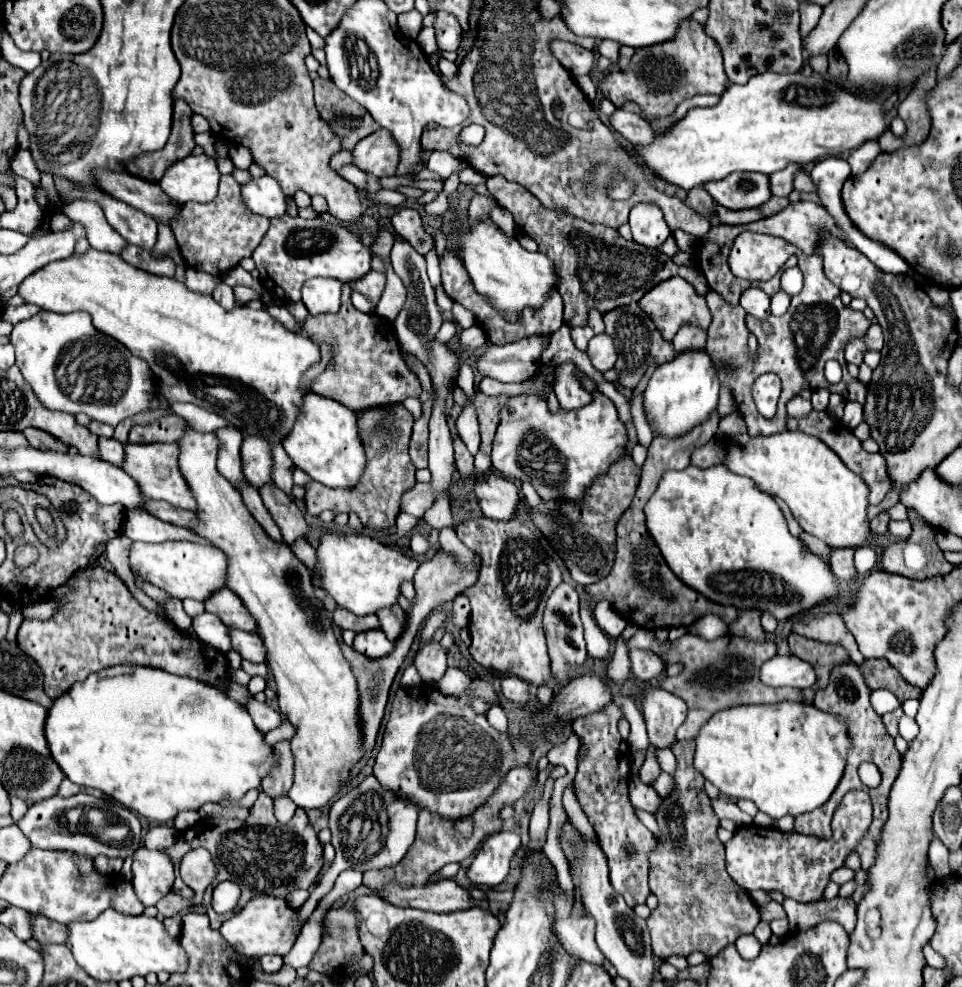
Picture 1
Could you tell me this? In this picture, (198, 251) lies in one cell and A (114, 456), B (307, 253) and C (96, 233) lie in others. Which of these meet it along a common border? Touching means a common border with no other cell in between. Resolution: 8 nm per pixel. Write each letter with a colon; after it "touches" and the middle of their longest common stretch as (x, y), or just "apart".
A: apart
B: touches (261, 239)
C: apart

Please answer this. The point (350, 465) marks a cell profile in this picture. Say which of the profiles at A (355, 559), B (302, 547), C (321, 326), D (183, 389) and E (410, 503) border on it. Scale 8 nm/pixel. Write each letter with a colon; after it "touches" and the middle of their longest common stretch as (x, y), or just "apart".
A: apart
B: apart
C: touches (332, 399)
D: touches (295, 418)
E: apart

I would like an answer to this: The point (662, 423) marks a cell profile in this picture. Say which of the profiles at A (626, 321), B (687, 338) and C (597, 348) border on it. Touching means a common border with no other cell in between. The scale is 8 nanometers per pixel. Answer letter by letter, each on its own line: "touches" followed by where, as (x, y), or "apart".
A: touches (668, 360)
B: touches (690, 348)
C: apart

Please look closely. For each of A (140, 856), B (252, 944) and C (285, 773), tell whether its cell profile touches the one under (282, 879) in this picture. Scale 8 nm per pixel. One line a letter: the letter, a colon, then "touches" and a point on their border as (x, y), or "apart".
A: touches (174, 870)
B: touches (264, 895)
C: touches (267, 795)

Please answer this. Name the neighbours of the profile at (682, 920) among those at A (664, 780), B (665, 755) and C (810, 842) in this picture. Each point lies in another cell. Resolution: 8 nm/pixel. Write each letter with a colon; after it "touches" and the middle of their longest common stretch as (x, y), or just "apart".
A: touches (672, 787)
B: touches (675, 760)
C: touches (729, 874)

